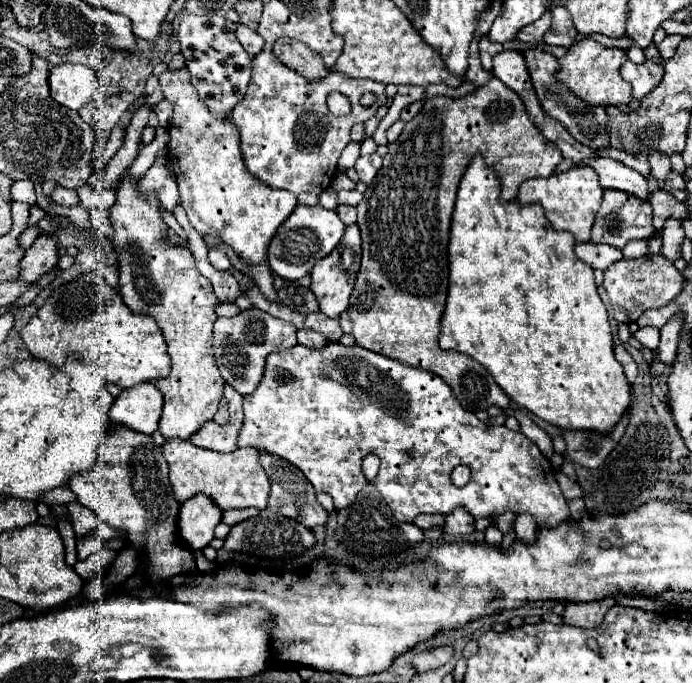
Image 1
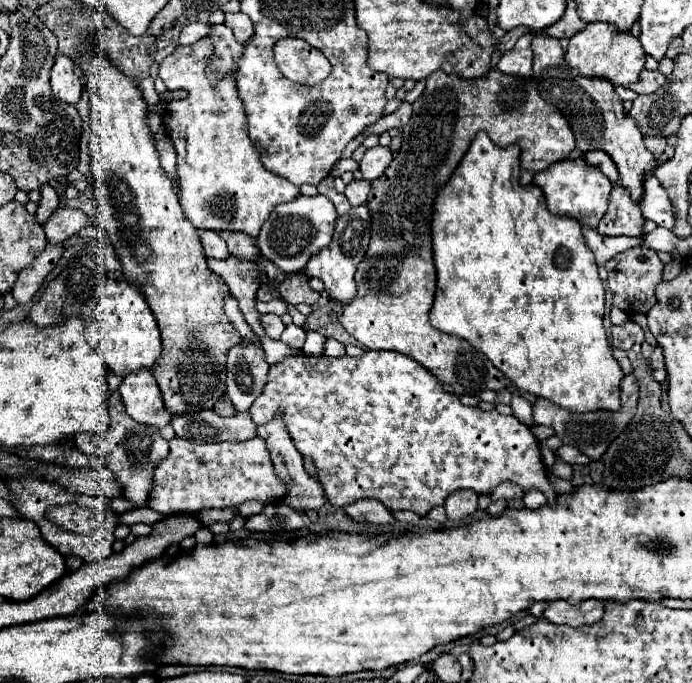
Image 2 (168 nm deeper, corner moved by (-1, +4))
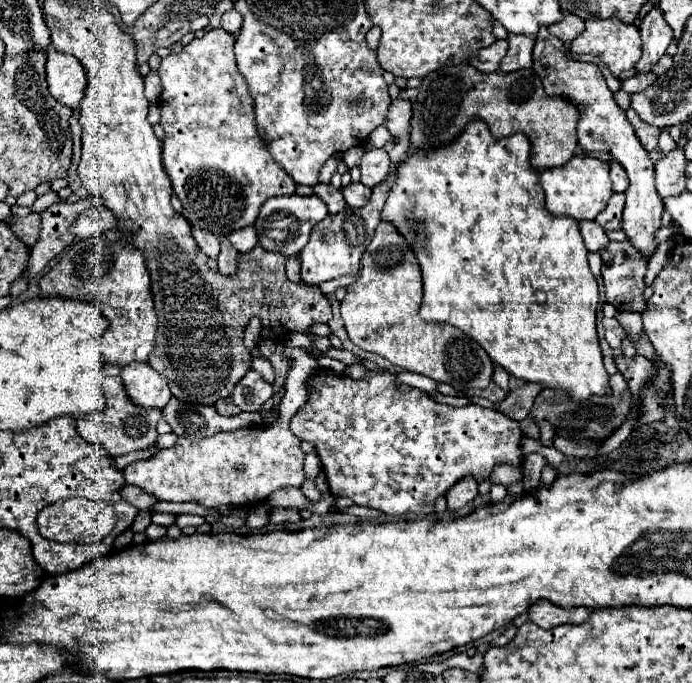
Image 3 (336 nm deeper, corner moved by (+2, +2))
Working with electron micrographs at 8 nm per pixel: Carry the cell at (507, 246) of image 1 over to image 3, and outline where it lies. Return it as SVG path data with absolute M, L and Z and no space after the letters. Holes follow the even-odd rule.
M479 119L471 121L471 125L465 127L465 131L447 147L441 147L439 151L425 153L407 153L407 159L399 167L397 181L393 183L385 209L381 213L383 221L391 221L401 235L409 241L413 247L417 261L421 265L423 273L423 303L421 303L421 319L433 321L433 323L449 323L463 333L471 335L491 357L491 361L499 367L503 367L509 375L523 379L527 383L541 383L541 387L549 389L563 389L569 391L569 397L573 401L585 401L593 395L609 395L609 375L603 365L603 355L599 349L595 319L597 319L597 303L599 303L599 291L597 291L597 279L589 269L587 263L587 247L579 233L579 221L573 217L557 217L551 215L545 209L545 197L539 183L539 171L529 167L529 139L521 133L505 137L505 139L493 139L487 125Z

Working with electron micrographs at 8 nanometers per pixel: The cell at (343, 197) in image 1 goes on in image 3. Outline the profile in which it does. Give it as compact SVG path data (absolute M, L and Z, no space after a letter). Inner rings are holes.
M351 183L345 189L341 189L341 193L349 207L363 207L371 197L371 189L365 187L363 183Z

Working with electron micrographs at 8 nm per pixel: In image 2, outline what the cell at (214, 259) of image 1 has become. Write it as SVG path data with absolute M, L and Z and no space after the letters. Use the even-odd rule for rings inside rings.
M202 231L200 233L200 241L202 241L206 257L224 259L224 257L230 255L228 249L226 249L226 245L224 245L224 241L222 241L222 237L216 231Z

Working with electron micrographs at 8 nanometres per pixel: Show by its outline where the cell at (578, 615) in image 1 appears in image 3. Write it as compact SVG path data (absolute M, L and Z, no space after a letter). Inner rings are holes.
M537 601L529 609L529 619L543 629L551 629L557 625L581 625L591 615L589 607L575 607L575 609L561 609L547 601Z

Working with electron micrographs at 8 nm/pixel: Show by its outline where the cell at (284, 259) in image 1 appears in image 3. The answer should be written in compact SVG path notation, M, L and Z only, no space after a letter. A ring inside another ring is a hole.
M289 195L289 197L271 197L261 207L261 213L255 221L257 237L261 247L267 251L277 251L283 257L297 257L301 249L307 245L313 227L327 217L327 207L317 195L301 197L301 195Z

